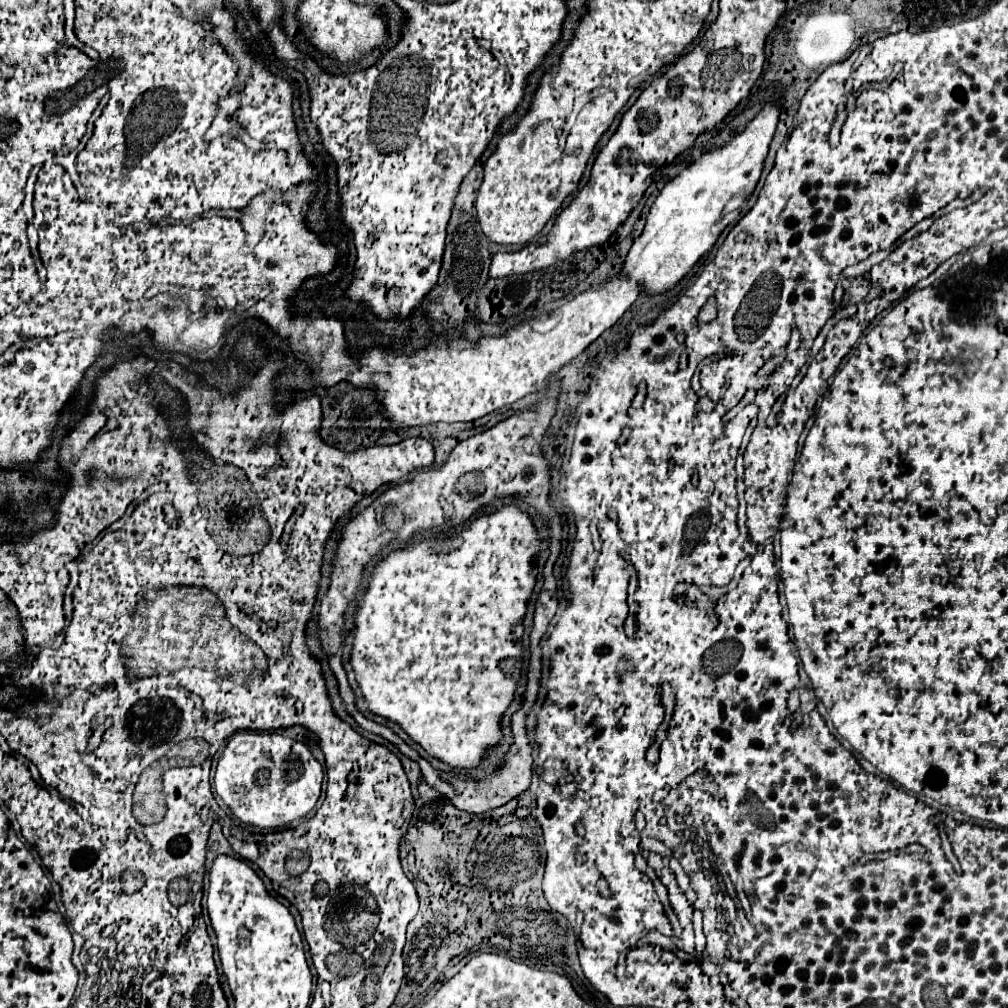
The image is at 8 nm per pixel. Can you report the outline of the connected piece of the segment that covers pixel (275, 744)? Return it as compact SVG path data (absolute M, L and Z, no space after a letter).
M235 732L217 762L215 772L215 790L219 798L229 806L229 810L245 824L273 830L287 826L299 818L305 818L309 810L313 810L319 794L321 794L323 768L315 758L307 758L305 744L289 744L285 736L273 736L273 732Z

